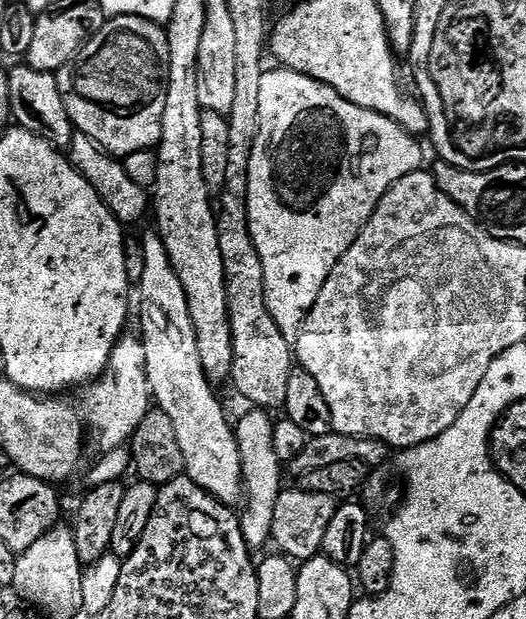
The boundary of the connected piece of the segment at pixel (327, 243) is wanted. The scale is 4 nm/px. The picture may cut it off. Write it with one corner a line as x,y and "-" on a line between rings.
275,69
279,71
264,70
261,77
261,93
257,105
257,117
259,128
257,137
253,141
253,149
249,157
249,169
247,170
247,220
249,221
249,233
253,237
253,245
257,245
257,253
260,255
261,268
264,270
264,301
272,314
273,321
281,329
283,336
290,341
298,337
301,325
307,314
313,309
317,301
317,293
321,293
321,285
327,280
327,275
333,273
333,265
341,261
343,254
353,245
355,236
362,231
369,217
377,209
377,205
385,197
385,193
401,177
420,170
424,166
423,151
419,148
420,140
411,132
399,124
394,123
389,117
385,117
376,111
361,109
361,105
353,105
353,101
345,101
345,97
338,95
334,89
324,83
302,75
296,71

